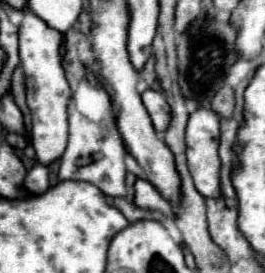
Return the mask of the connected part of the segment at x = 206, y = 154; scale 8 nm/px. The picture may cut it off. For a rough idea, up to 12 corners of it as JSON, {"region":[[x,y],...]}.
{"region":[[219,116],[187,122],[187,164],[205,198],[219,196]]}

